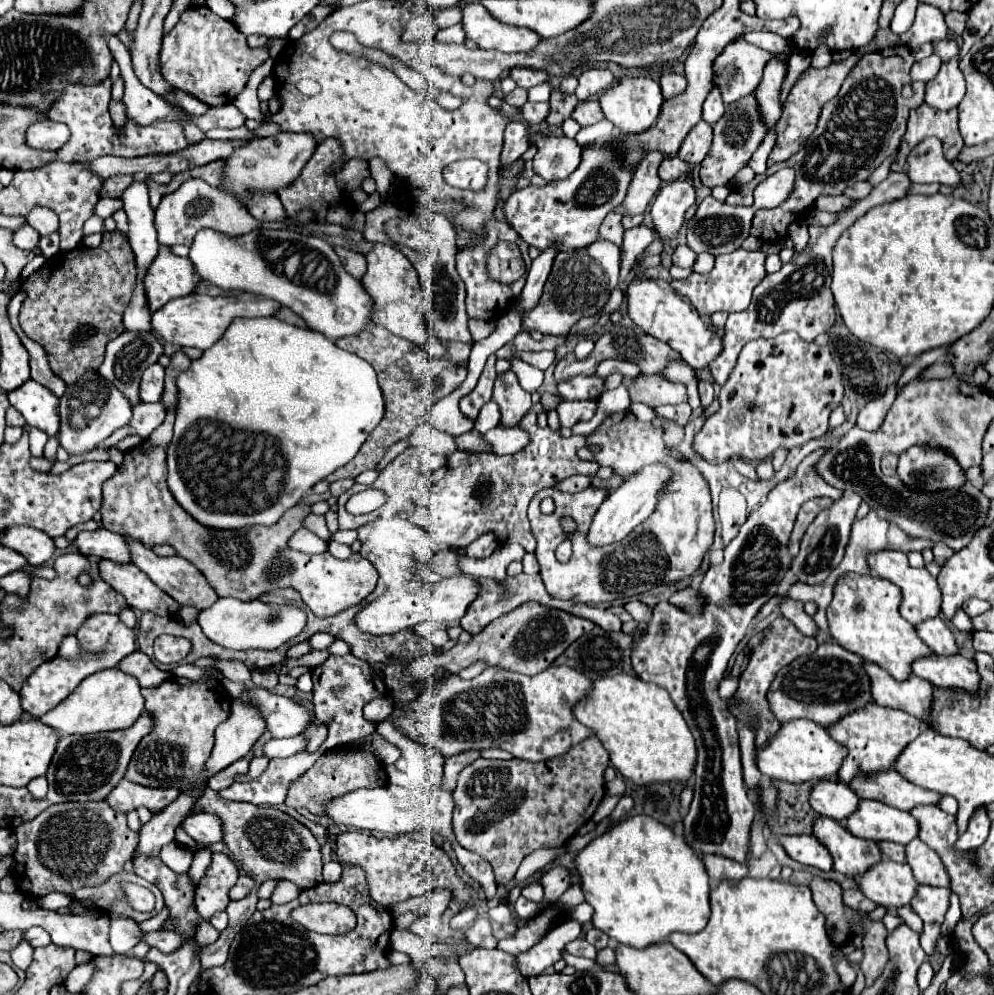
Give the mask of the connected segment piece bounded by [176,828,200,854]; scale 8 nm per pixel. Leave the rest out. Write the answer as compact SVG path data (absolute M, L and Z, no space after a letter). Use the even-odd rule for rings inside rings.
M176 828L176 842L182 844L182 846L186 846L186 848L188 848L190 852L194 852L194 854L200 850L198 844L196 844L196 842L194 842L194 840L192 840L192 838L182 830L182 828Z

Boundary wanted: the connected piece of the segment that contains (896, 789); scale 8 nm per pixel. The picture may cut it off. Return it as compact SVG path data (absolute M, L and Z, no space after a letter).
M896 770L880 772L870 778L856 778L852 780L850 788L860 798L878 800L882 804L906 812L910 812L916 806L938 806L942 798L938 792L914 786L906 778L902 778L902 774L898 774Z

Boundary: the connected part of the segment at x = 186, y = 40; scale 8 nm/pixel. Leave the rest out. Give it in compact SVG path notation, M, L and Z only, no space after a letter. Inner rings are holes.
M206 6L188 8L162 40L160 70L172 88L184 90L208 106L232 102L246 86L254 68L268 60L268 48L250 48L230 20L212 14Z

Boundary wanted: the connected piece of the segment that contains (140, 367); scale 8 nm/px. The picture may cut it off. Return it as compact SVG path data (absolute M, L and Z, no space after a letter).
M122 332L118 338L114 338L108 346L106 346L106 358L104 362L100 364L98 372L110 380L132 404L138 404L140 398L138 398L138 390L140 390L140 376L142 372L158 362L158 358L164 354L164 348L162 348L162 342L156 338L154 332Z

